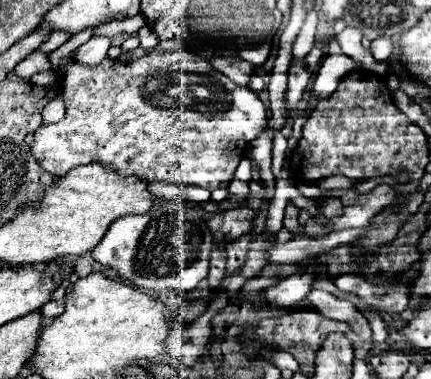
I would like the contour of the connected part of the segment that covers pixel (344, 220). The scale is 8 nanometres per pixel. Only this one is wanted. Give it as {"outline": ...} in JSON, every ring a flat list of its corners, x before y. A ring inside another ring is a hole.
{"outline":[[387,184,375,186,369,194,359,196,357,204,345,206,345,214,341,218,333,218,327,222,327,230,343,230,343,228,361,228,365,226,375,214,379,214,385,206,391,206,397,198,397,190]]}

